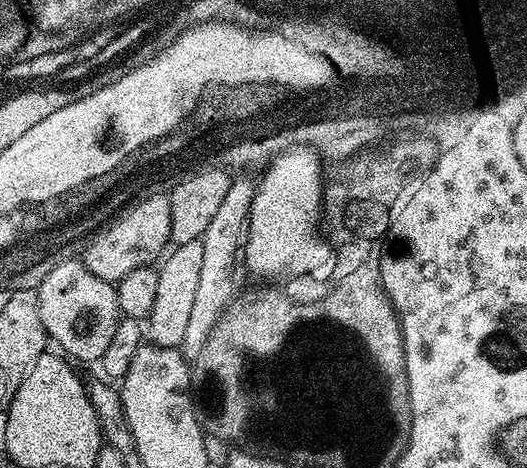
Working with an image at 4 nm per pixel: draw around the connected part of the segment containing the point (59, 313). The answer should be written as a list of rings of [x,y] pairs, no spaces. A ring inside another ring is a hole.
[[[65,257],[55,263],[35,294],[46,336],[52,342],[54,339],[62,347],[60,350],[74,360],[93,364],[100,361],[123,318],[116,286],[103,281],[103,277],[95,277],[80,258]]]

